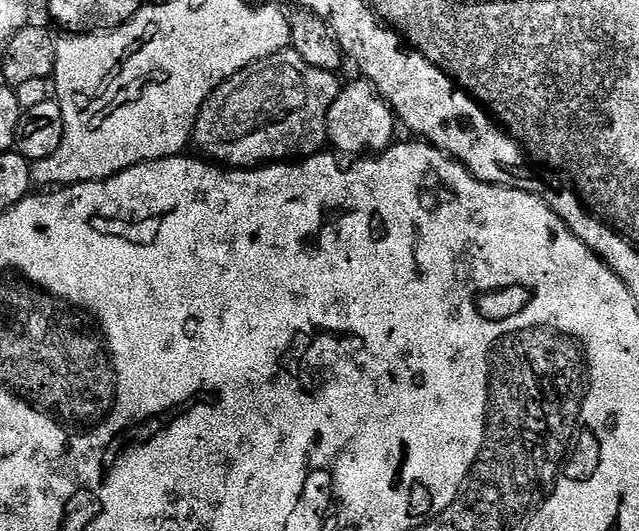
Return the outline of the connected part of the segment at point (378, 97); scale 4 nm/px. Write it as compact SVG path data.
M367 80L352 82L343 87L340 95L330 104L328 113L328 142L333 151L348 156L375 156L393 145L396 118L393 107L385 101L380 91Z

